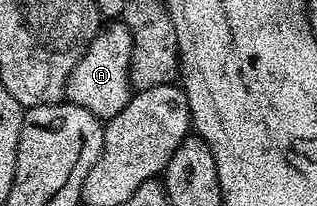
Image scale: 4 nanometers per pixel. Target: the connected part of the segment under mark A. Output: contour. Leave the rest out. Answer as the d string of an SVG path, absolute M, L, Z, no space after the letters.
M111 21L100 30L95 40L87 46L86 53L67 78L65 99L76 103L81 109L89 109L100 121L117 117L121 109L130 101L133 94L131 86L132 37L127 24Z

